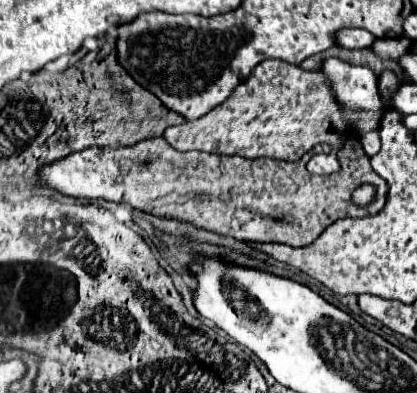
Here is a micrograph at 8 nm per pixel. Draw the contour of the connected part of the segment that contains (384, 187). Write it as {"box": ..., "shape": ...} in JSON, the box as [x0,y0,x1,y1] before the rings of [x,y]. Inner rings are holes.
{"box":[37,137,389,247],"shape":[[[163,137],[145,139],[135,143],[133,147],[89,147],[77,153],[71,153],[59,161],[47,163],[37,171],[39,185],[55,189],[61,195],[75,199],[105,199],[113,203],[125,203],[133,209],[151,213],[163,219],[177,219],[181,223],[191,223],[199,229],[213,231],[217,235],[235,237],[243,241],[259,241],[259,243],[289,243],[293,247],[309,245],[325,227],[343,217],[365,217],[377,215],[387,203],[389,185],[383,177],[379,177],[371,165],[369,157],[363,151],[363,145],[357,139],[347,139],[337,149],[337,159],[341,163],[341,171],[327,177],[311,177],[305,169],[311,153],[305,153],[299,161],[287,163],[277,159],[245,159],[245,157],[227,157],[227,155],[209,155],[209,153],[181,153],[173,149]],[[361,183],[373,183],[377,187],[375,201],[369,207],[355,207],[351,203],[351,193]]]}

